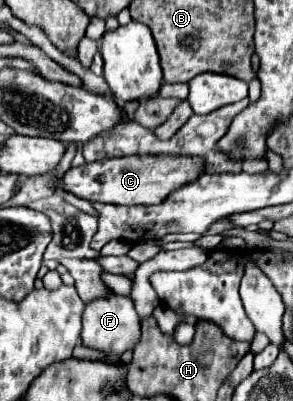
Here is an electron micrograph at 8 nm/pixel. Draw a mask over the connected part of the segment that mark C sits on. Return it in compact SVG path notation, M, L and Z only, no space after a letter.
M132 154L70 168L58 182L58 188L64 188L88 202L150 206L164 202L174 190L178 190L178 186L186 186L186 182L194 182L194 178L200 178L202 174L202 158L174 158L170 154Z

